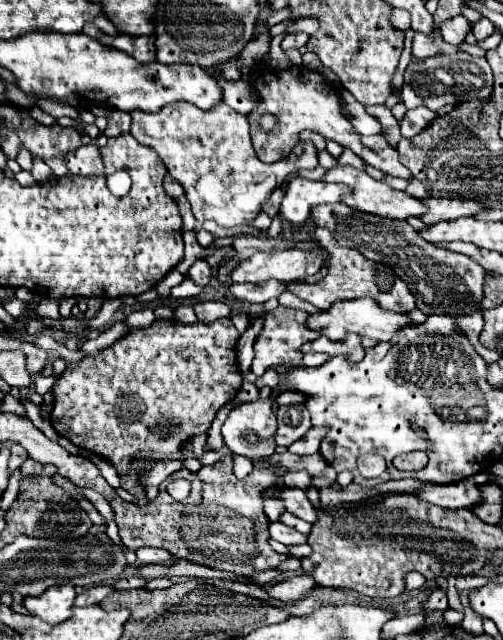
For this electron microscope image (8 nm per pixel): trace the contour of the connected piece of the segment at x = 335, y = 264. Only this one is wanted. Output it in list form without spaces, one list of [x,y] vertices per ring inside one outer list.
[[[317,228],[313,234],[315,234],[315,240],[321,246],[325,246],[327,252],[329,252],[329,262],[331,262],[329,272],[317,284],[307,284],[307,282],[291,284],[289,292],[297,294],[299,298],[311,302],[313,306],[317,306],[321,310],[331,308],[331,304],[337,302],[337,300],[355,300],[355,298],[365,298],[365,296],[371,296],[371,298],[379,300],[381,306],[387,308],[387,310],[411,312],[415,308],[415,298],[409,292],[407,284],[401,278],[397,278],[395,272],[389,266],[365,260],[365,256],[361,256],[361,252],[357,252],[355,248],[343,248],[343,246],[339,246],[337,240],[331,236],[331,232],[327,228]]]

